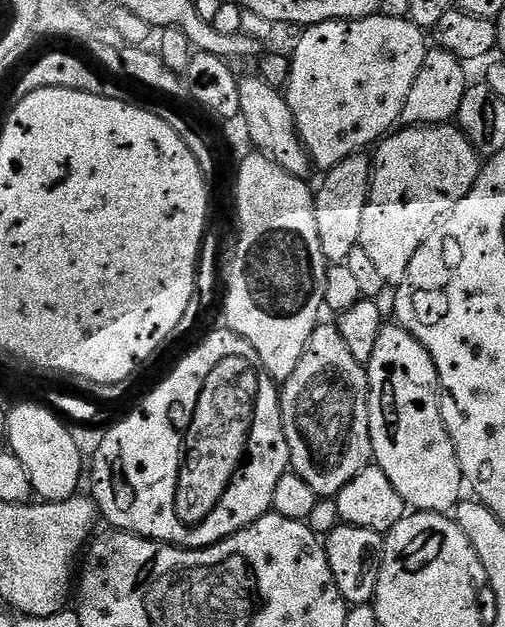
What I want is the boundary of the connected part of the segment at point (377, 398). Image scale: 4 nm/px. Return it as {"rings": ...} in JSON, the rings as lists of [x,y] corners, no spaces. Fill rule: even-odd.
{"rings":[[[384,325],[365,369],[374,465],[389,476],[389,484],[397,488],[401,500],[412,511],[454,511],[464,497],[465,479],[443,423],[438,370],[429,351],[400,325]]]}

